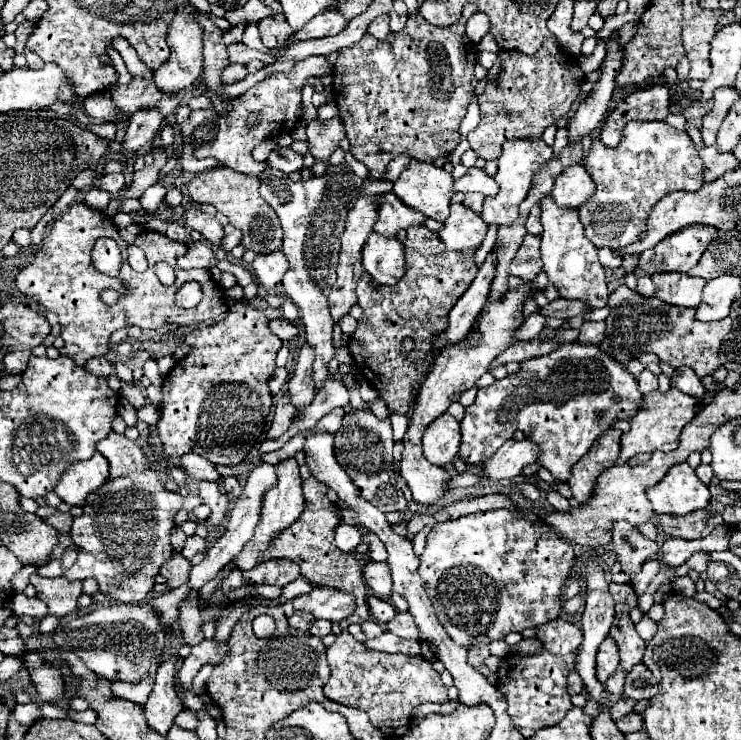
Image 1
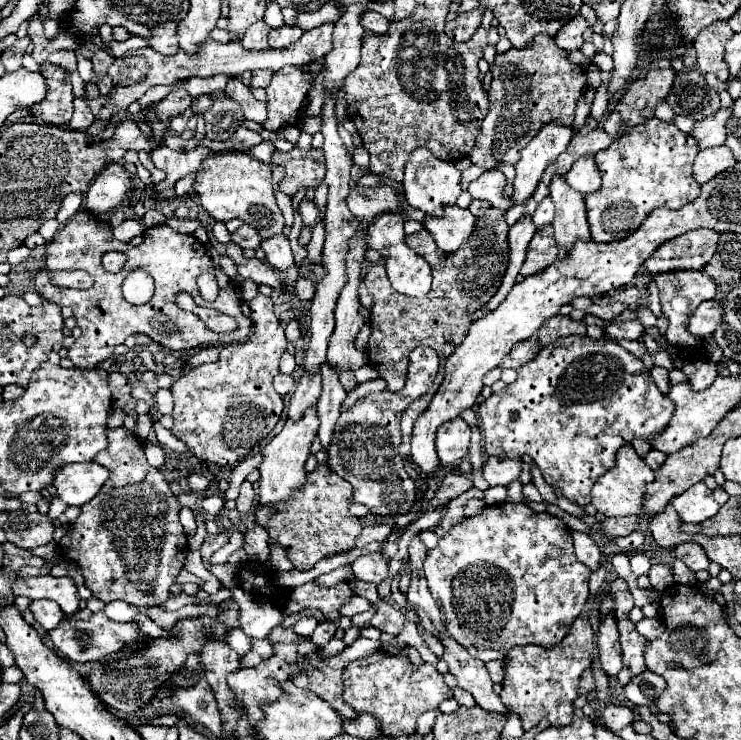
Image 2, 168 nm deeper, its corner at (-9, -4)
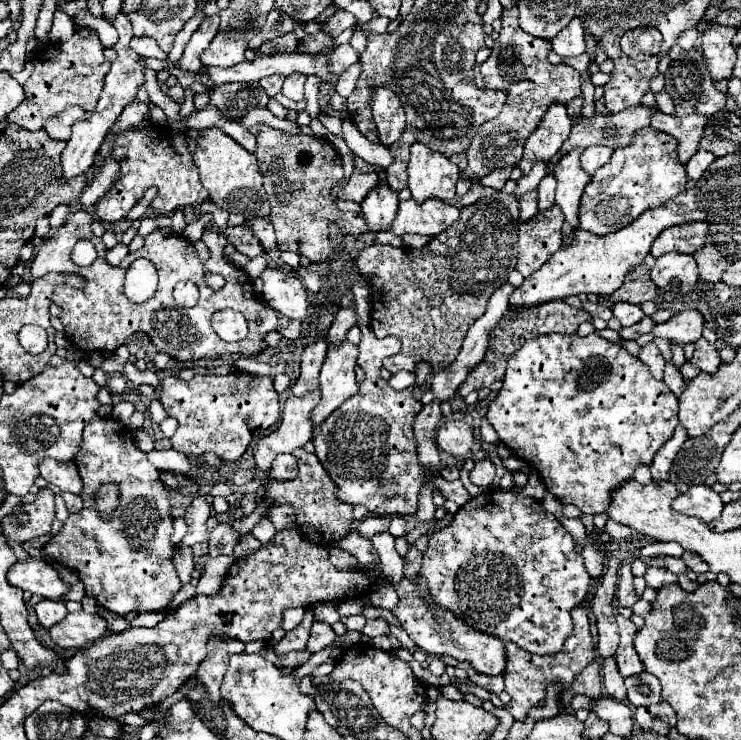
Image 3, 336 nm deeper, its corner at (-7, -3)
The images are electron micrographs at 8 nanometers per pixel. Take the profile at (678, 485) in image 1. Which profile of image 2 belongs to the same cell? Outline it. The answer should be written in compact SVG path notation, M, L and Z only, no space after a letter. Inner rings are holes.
M697 482L683 494L675 496L669 504L675 508L675 512L683 522L693 522L693 524L699 524L711 518L715 512L719 512L719 504L713 500L713 494L705 486L705 482Z

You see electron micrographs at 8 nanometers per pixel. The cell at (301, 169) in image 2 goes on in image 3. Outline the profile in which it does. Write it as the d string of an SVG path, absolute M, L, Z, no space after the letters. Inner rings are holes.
M259 125L259 129L255 157L265 177L263 187L271 205L269 219L277 233L279 251L301 253L311 263L319 265L331 261L337 251L337 243L329 243L329 225L337 225L343 237L353 237L355 241L369 233L363 213L339 211L331 197L333 185L345 177L345 171L337 149L327 139L305 133L289 135L267 125Z

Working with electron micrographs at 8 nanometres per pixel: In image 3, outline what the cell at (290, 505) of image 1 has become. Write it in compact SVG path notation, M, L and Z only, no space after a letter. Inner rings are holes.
M315 389L313 393L305 393L301 397L287 397L279 427L271 435L259 439L259 443L253 449L255 463L259 469L269 471L273 457L277 457L279 453L291 453L293 449L303 447L311 439L313 423L309 421L309 413L315 409L319 397L319 389Z

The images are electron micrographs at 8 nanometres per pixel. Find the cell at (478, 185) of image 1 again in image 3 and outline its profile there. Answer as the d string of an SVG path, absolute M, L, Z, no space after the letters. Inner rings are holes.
M507 165L507 167L503 167L503 169L497 169L497 171L489 173L489 175L485 175L485 177L481 179L481 183L499 191L499 189L503 189L503 185L505 185L505 181L509 179L511 171L513 171L513 165Z

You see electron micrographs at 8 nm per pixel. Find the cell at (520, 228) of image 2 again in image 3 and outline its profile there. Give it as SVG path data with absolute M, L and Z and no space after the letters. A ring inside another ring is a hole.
M527 191L521 199L521 213L519 213L519 221L527 221L529 217L535 217L537 213L537 191Z

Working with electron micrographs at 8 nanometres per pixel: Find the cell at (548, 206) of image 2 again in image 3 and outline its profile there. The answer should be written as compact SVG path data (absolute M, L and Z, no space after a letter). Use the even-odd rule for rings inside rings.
M547 175L541 183L539 183L539 209L549 209L549 205L555 203L555 183L557 179L553 175Z

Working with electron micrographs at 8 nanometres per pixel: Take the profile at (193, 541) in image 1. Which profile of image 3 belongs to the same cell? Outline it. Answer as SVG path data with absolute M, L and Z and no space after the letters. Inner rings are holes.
M219 523L209 537L209 557L231 555L239 541L241 541L241 535L233 529L231 523Z

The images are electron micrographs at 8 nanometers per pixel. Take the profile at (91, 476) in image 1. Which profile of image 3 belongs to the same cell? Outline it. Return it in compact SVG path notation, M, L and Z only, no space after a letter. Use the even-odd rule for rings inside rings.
M47 457L39 463L39 475L61 491L71 491L75 495L81 493L81 477L73 461L57 461Z

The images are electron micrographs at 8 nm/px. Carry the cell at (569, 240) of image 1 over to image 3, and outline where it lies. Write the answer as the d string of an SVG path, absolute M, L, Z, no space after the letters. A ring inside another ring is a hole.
M573 149L555 165L553 173L557 177L557 197L555 203L561 207L565 221L573 227L579 227L579 201L585 185L589 183L589 175L583 171L579 157L583 149Z

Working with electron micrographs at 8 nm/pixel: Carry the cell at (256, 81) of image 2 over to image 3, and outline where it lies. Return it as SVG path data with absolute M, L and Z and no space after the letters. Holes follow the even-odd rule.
M269 75L269 77L265 77L265 79L261 79L259 83L261 83L261 87L267 91L267 95L269 97L275 97L279 91L281 91L281 85L283 85L283 77L279 77L279 75Z

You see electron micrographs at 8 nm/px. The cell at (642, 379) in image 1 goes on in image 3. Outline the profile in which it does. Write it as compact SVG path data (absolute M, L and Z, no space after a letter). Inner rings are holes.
M647 343L645 347L641 347L641 351L639 351L637 357L649 367L649 371L653 373L653 377L663 379L665 359L663 359L663 355L661 355L661 351L659 351L659 347L655 343Z

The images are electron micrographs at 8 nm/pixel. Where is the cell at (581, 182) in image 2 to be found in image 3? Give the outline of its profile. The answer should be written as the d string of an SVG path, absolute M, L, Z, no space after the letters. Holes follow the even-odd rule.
M597 145L595 147L587 147L583 151L583 155L581 155L581 165L589 175L593 175L599 167L609 163L611 155L613 155L613 149L609 149L609 147L597 147Z

